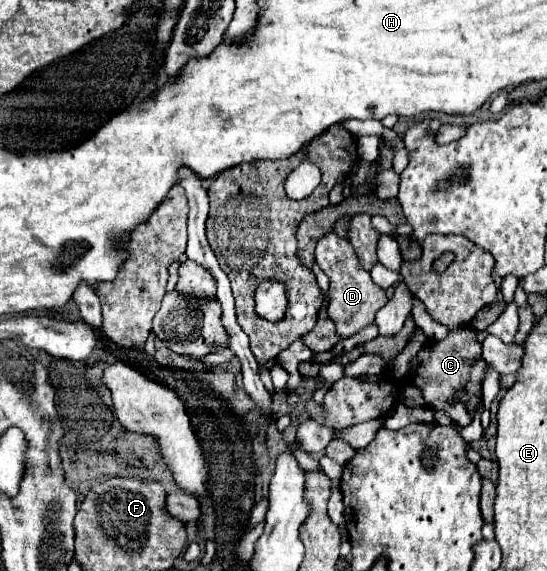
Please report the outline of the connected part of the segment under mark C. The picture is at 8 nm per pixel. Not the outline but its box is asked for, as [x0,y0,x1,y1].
[410,327,486,425]

